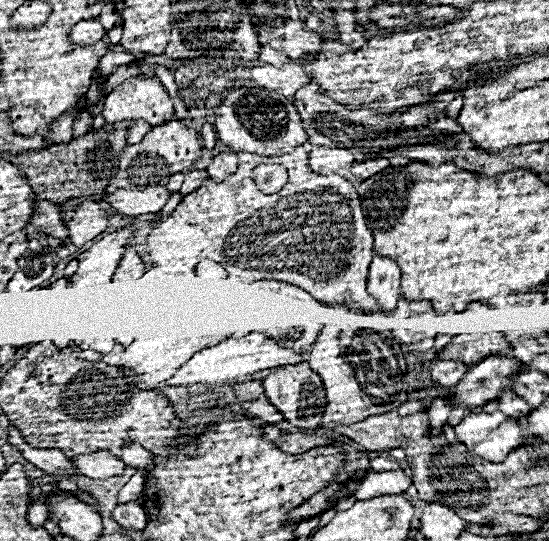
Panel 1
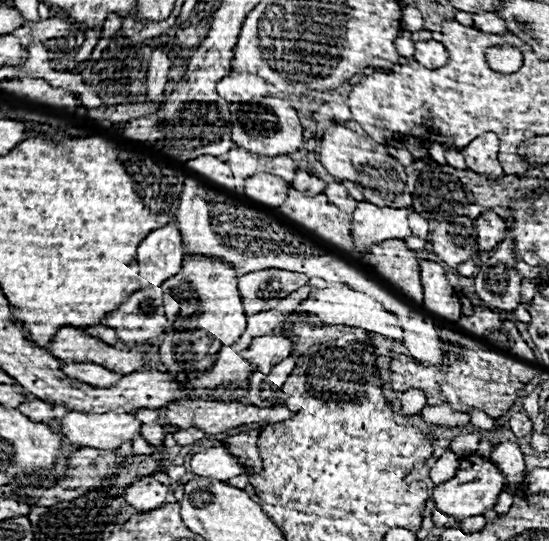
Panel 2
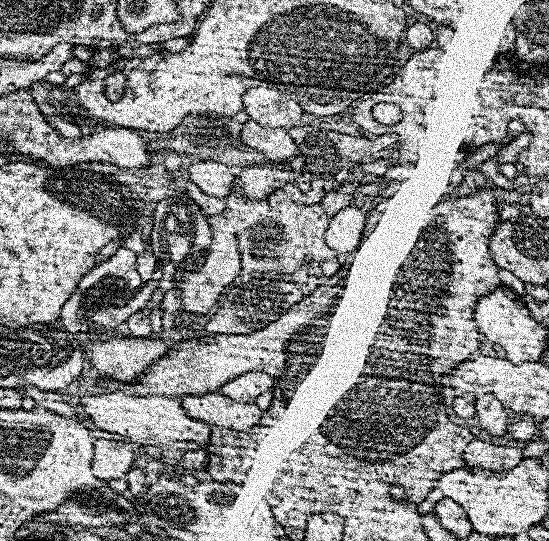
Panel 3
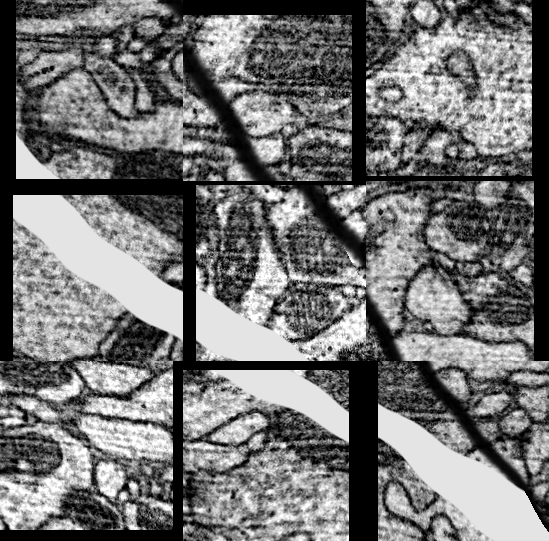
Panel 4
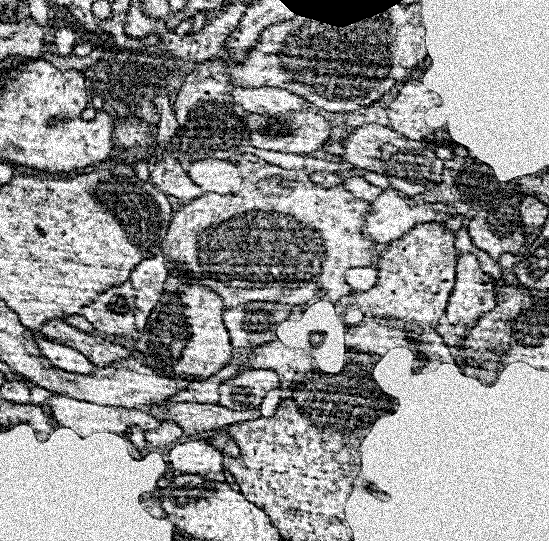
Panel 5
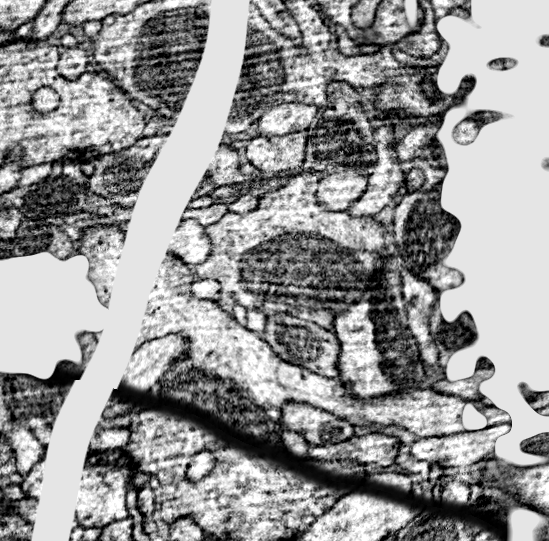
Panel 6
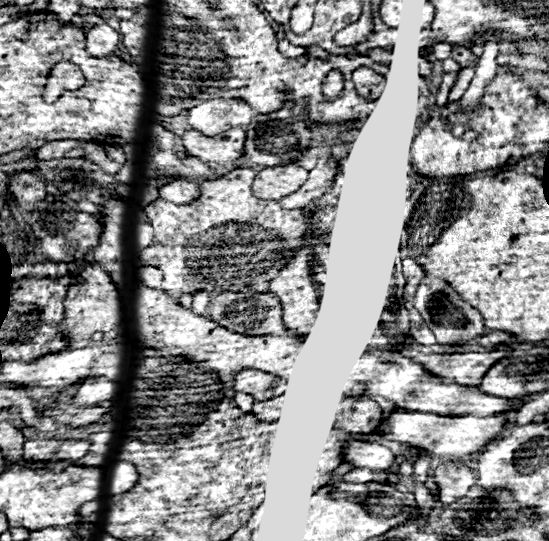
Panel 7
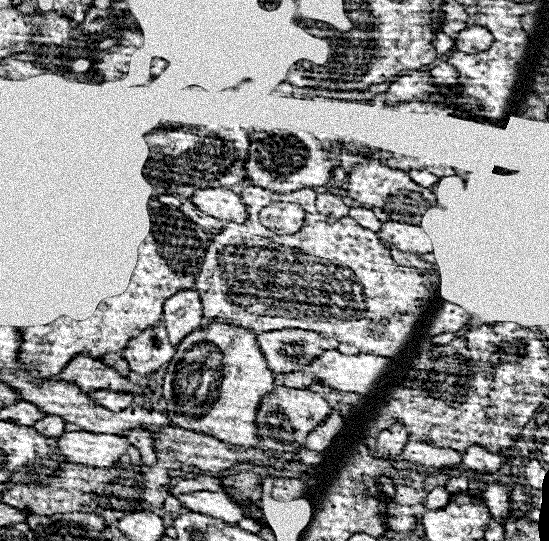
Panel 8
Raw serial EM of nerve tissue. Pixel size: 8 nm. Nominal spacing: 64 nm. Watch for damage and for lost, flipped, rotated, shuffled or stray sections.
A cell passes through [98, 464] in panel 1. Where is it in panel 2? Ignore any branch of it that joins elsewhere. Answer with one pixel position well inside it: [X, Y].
[442, 416]

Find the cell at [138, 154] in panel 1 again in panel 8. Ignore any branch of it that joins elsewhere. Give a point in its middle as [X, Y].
[393, 191]

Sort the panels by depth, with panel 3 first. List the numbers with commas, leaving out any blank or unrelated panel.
3, 4, 7, 6, 5, 2, 8, 1

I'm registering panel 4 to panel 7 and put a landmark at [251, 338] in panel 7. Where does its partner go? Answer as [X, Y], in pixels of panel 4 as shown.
[304, 342]

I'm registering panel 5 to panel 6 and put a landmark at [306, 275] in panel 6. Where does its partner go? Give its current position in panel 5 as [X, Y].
[253, 255]

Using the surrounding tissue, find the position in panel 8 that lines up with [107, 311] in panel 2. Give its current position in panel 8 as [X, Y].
[119, 343]

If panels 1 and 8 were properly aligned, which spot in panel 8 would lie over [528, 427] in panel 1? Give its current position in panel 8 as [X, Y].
[41, 441]

